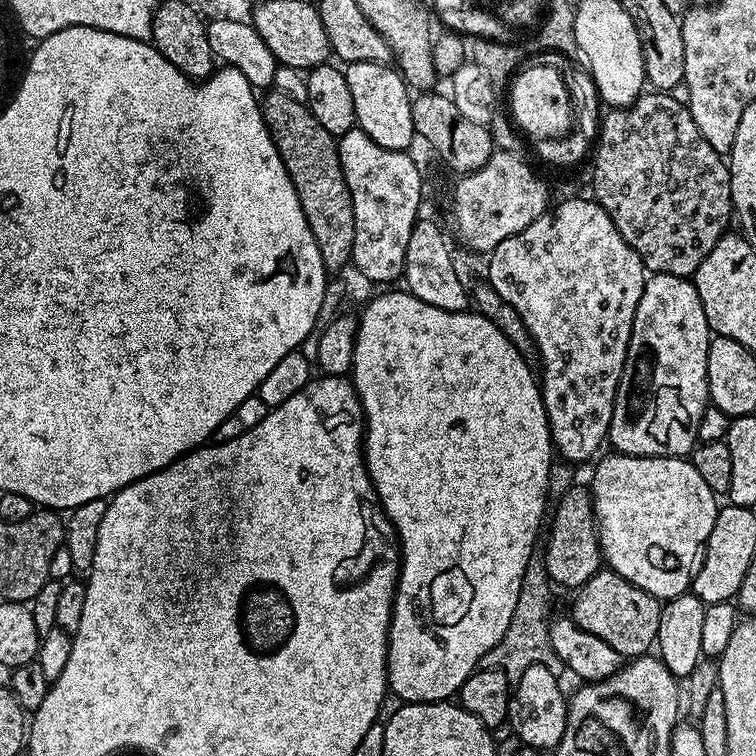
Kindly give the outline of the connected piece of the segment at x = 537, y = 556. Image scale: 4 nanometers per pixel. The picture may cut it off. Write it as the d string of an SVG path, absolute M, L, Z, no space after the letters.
M538 540L531 550L530 560L526 564L525 573L520 579L519 594L517 605L514 608L514 618L506 628L506 633L502 636L496 646L487 651L480 659L480 665L484 668L500 669L506 674L509 683L515 684L522 678L522 674L532 665L543 665L550 674L563 677L566 669L564 663L557 656L557 652L553 649L553 644L550 642L549 626L552 621L552 591L553 587L545 570L545 543Z

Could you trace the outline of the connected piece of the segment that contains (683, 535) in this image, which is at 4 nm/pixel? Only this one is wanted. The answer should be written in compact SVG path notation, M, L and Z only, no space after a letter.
M611 454L592 472L592 484L590 491L592 494L592 505L596 515L596 530L600 533L600 555L603 563L613 572L617 572L626 582L638 586L638 590L646 590L656 600L667 602L675 596L685 595L692 587L692 577L702 559L704 545L710 538L710 530L714 530L714 522L718 511L717 493L706 486L706 481L698 475L698 470L694 470L691 459L678 456L626 456L623 454Z

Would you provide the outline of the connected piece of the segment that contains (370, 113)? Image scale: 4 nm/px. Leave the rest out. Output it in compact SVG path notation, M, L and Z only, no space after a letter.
M378 62L344 64L342 71L346 86L350 86L350 98L354 98L356 127L370 134L370 138L374 138L378 146L386 146L386 150L402 152L411 149L412 140L414 141L416 136L412 117L413 97L399 71L395 67Z

